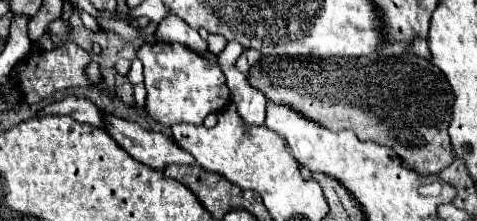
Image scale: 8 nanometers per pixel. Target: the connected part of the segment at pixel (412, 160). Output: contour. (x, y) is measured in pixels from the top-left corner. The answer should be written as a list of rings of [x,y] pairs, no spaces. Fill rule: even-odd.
[[[270,54],[250,68],[248,84],[258,88],[274,104],[290,106],[304,118],[310,118],[328,130],[352,130],[360,140],[388,146],[398,154],[398,158],[402,158],[406,168],[416,170],[420,176],[436,174],[452,162],[448,126],[452,118],[454,94],[444,74],[432,62],[426,62],[414,54],[392,58],[382,58],[376,54],[358,58],[282,58]]]

